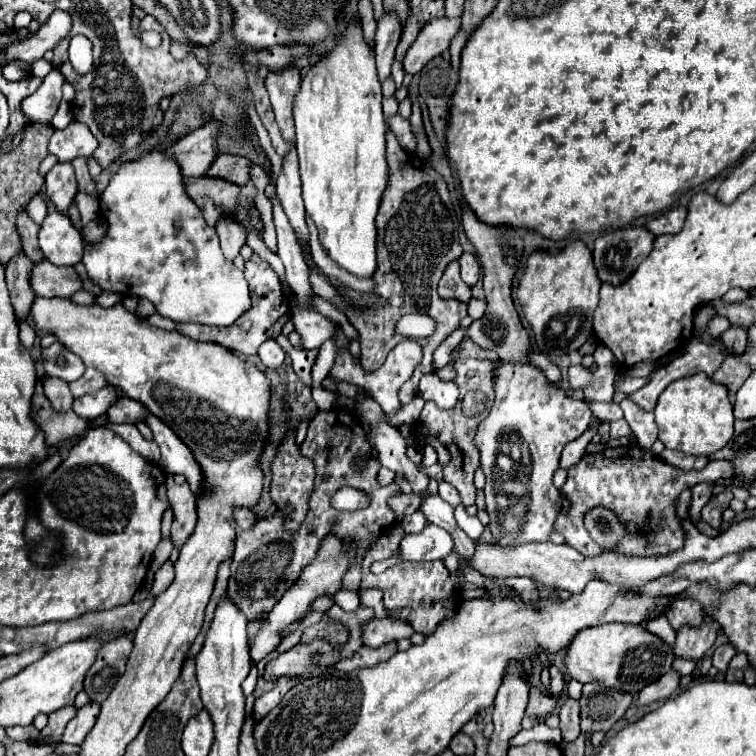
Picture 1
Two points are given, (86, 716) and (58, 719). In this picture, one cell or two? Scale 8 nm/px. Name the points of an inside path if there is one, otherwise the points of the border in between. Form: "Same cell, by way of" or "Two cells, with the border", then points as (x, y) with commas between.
Two cells, with the border (61, 742), (62, 735), (64, 734), (66, 725), (76, 716), (77, 709)

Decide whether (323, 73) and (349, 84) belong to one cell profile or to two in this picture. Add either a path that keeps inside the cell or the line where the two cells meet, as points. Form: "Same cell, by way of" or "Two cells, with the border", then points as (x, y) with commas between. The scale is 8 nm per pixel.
Same cell, by way of (334, 84)

